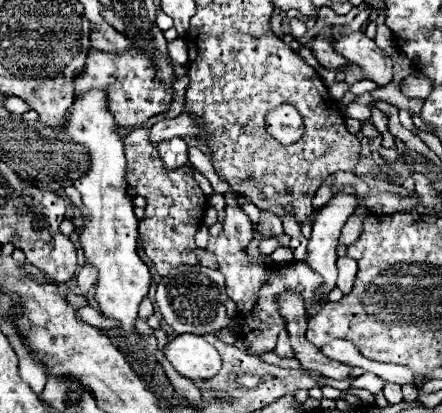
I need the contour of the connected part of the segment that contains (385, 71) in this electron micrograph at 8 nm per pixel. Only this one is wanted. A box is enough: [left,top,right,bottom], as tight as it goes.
[332,27,394,87]

